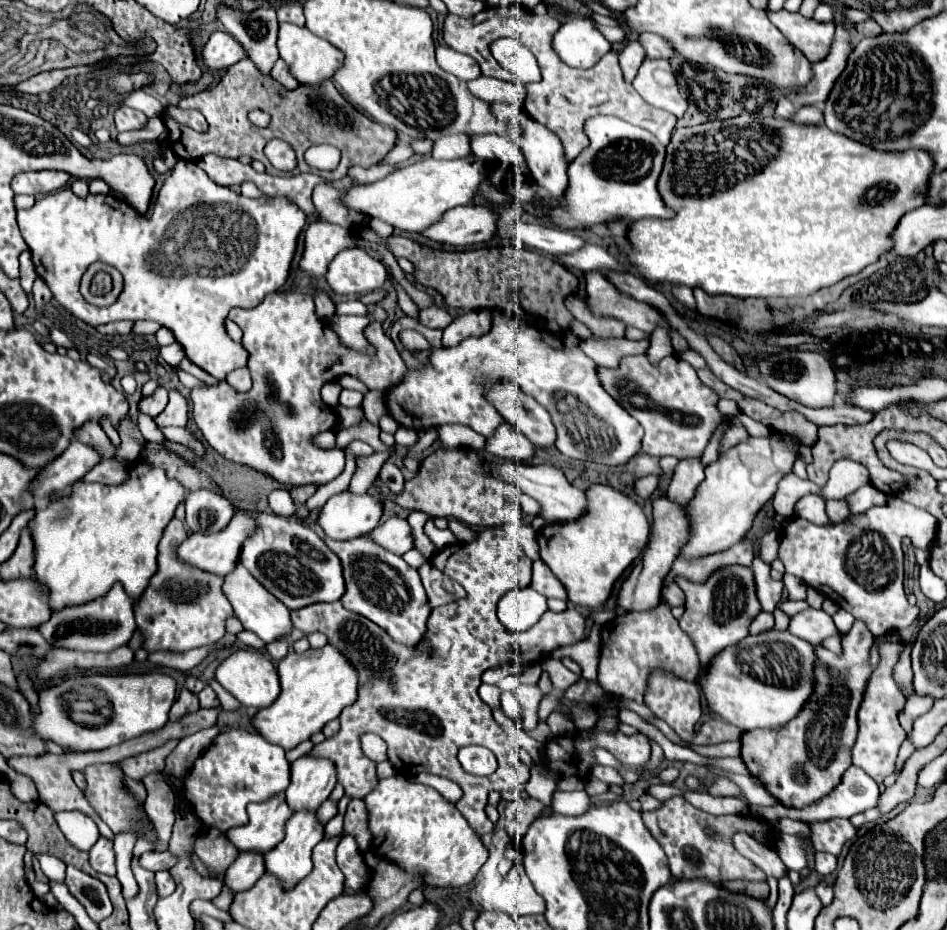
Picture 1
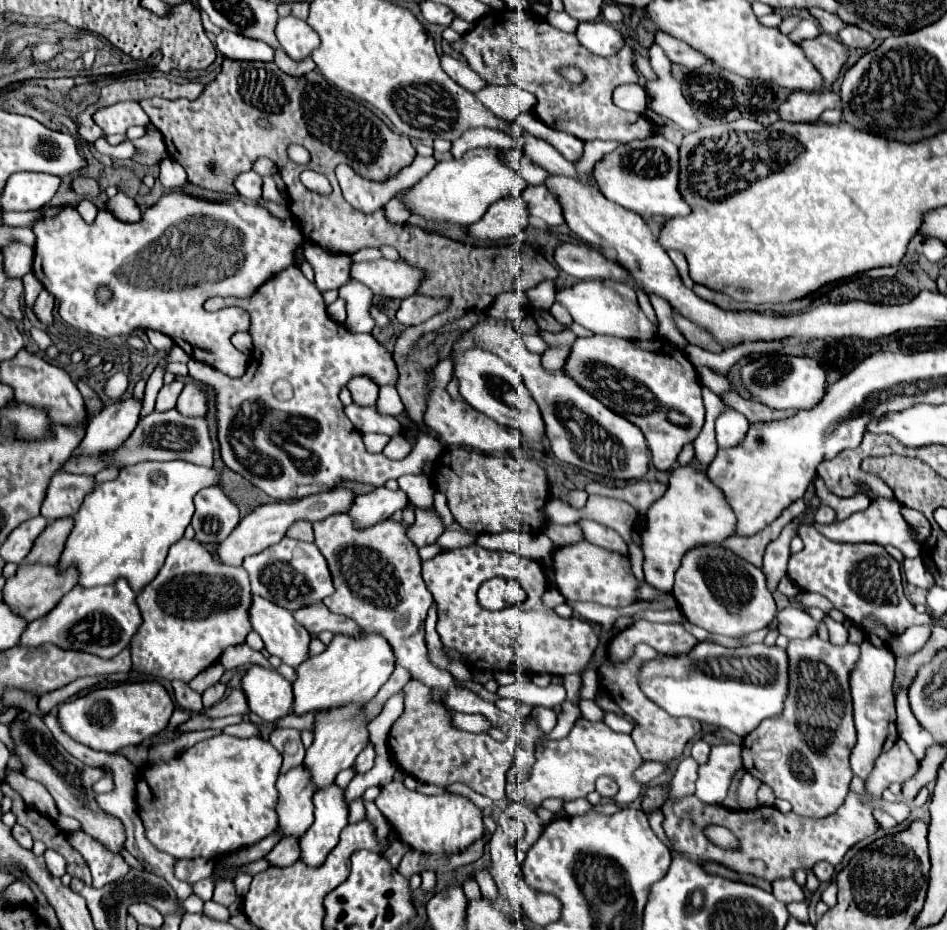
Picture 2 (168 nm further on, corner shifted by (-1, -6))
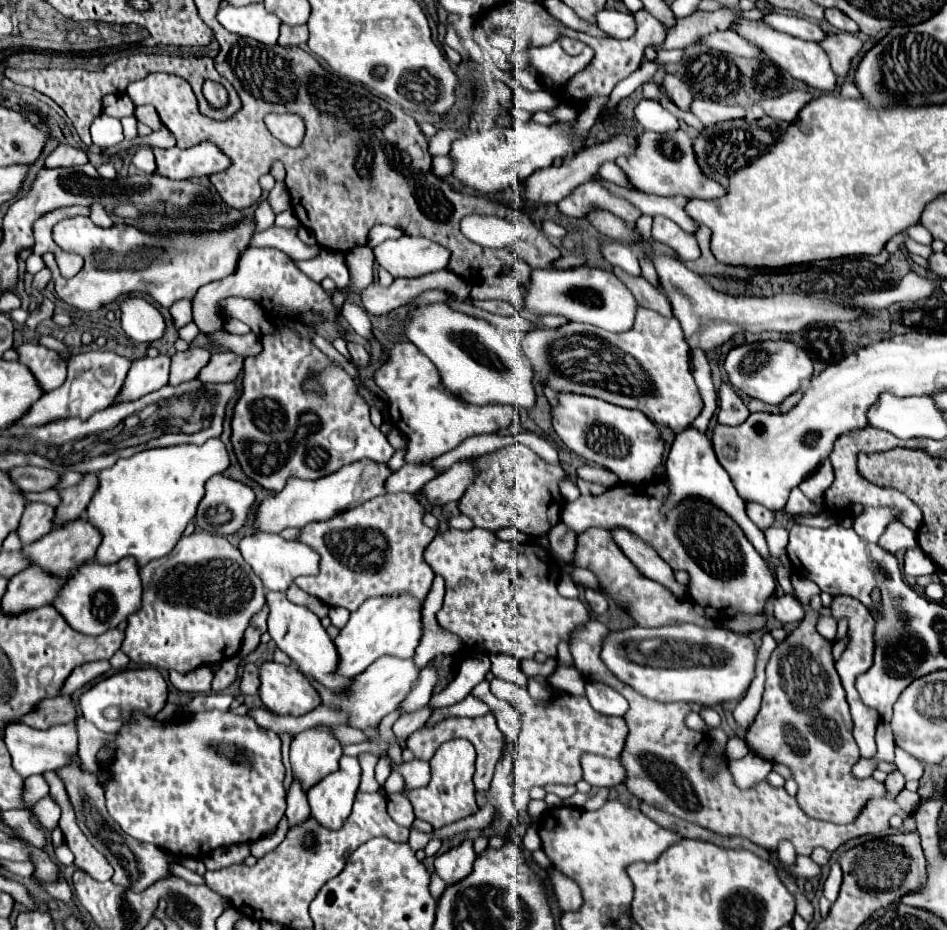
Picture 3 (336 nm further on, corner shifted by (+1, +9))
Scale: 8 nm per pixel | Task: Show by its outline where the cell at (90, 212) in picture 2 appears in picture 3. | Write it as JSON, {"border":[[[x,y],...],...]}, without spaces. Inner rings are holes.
{"border":[[[93,205],[91,207],[91,221],[95,223],[95,225],[99,225],[99,227],[111,227],[113,225],[113,221],[109,219],[109,215],[105,213],[105,209],[101,207],[101,205]]]}

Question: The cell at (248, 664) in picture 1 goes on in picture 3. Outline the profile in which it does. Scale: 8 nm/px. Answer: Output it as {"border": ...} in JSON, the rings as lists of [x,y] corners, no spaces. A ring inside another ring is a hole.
{"border":[[[275,661],[263,663],[259,697],[269,711],[293,717],[301,717],[321,705],[321,697],[307,677]]]}

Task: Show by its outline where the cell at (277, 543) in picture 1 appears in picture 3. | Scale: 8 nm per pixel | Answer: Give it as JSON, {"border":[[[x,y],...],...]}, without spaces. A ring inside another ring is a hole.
{"border":[[[259,531],[253,535],[245,535],[239,543],[239,551],[243,559],[253,567],[255,575],[263,581],[265,589],[269,591],[287,591],[287,587],[293,583],[295,577],[315,575],[319,571],[319,555],[311,547],[299,545],[297,541],[285,541],[275,533]]]}

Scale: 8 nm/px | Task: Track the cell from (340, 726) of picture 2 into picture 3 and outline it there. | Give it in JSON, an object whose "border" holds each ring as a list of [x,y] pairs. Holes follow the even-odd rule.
{"border":[[[383,655],[367,671],[363,671],[361,675],[357,675],[355,683],[351,685],[351,689],[347,693],[341,693],[341,695],[339,693],[327,693],[323,689],[323,685],[315,683],[313,679],[309,679],[309,681],[319,691],[321,699],[323,699],[323,705],[347,711],[351,715],[349,717],[351,719],[349,721],[351,727],[367,729],[367,727],[379,725],[379,721],[385,715],[389,715],[391,711],[395,711],[401,705],[401,701],[405,701],[405,697],[409,695],[411,687],[419,679],[419,673],[421,673],[421,669],[415,665],[413,659],[399,659],[399,657],[393,657],[393,655]]]}

